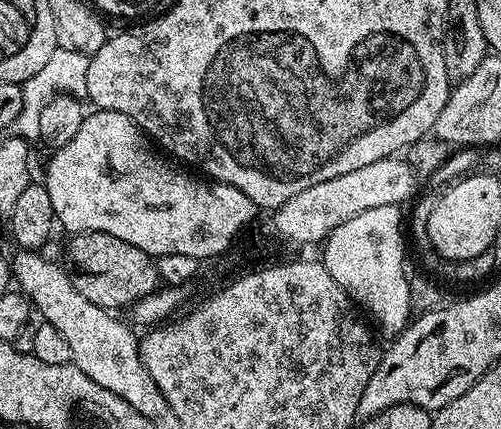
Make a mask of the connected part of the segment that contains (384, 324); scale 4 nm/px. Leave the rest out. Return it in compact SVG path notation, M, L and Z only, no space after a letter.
M377 205L377 209L365 209L365 213L357 213L357 217L349 217L349 221L345 221L345 225L337 225L337 229L333 229L331 234L327 236L325 242L322 244L323 256L321 262L324 269L329 273L329 277L333 277L333 281L337 281L337 285L344 291L350 299L352 299L364 312L368 311L369 314L375 318L374 326L387 334L387 337L394 337L401 331L407 330L409 320L412 318L413 310L410 303L410 289L407 284L405 273L403 272L403 264L405 256L403 256L403 235L405 239L405 231L399 228L399 211L398 206L390 207L389 205Z

